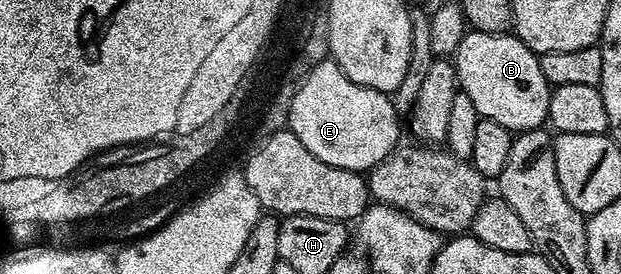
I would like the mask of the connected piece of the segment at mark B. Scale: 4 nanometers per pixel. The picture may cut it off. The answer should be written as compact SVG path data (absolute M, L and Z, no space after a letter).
M466 32L455 54L460 92L471 99L478 118L486 117L514 131L539 129L549 115L551 86L543 75L538 54L532 53L516 35Z

